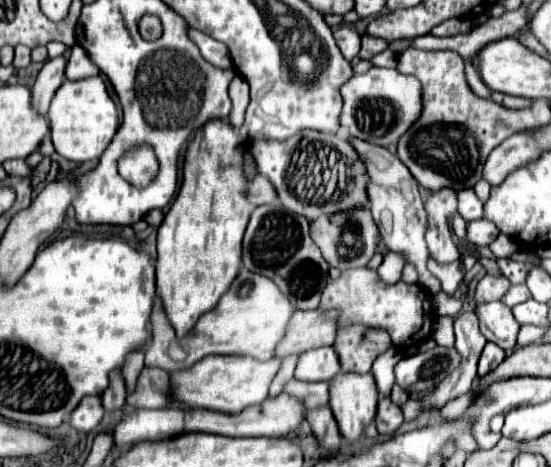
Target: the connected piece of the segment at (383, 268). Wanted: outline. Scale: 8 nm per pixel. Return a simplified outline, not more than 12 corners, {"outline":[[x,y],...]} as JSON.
{"outline":[[386,255],[378,275],[386,283],[400,281],[400,255]]}

